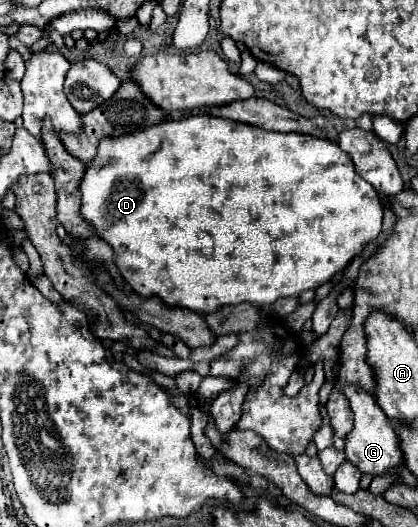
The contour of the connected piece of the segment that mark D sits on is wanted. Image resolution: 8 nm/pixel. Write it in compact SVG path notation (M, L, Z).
M202 113L190 115L188 119L182 121L164 121L164 125L156 125L138 131L134 135L102 139L98 147L98 157L88 165L84 181L80 183L80 191L82 191L82 215L94 225L98 237L116 251L116 265L124 281L142 297L158 295L162 301L166 301L166 305L188 307L196 313L200 311L212 313L220 305L238 305L238 303L270 307L276 299L298 297L302 291L324 285L336 273L340 273L352 261L352 257L356 257L364 249L366 243L378 237L378 233L382 231L382 215L384 215L376 189L356 173L354 163L338 147L338 143L294 131L290 133L266 131L254 125Z

